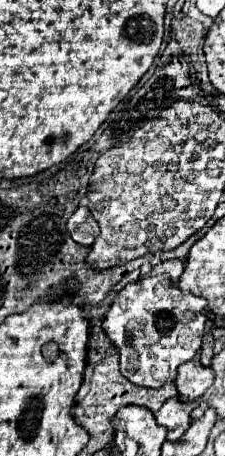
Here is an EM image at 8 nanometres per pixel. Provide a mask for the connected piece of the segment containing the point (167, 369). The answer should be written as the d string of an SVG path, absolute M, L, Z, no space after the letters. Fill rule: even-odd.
M167 275L143 277L129 283L105 313L103 329L121 355L121 373L135 385L161 387L175 381L177 367L195 357L205 327L203 297L181 291Z

